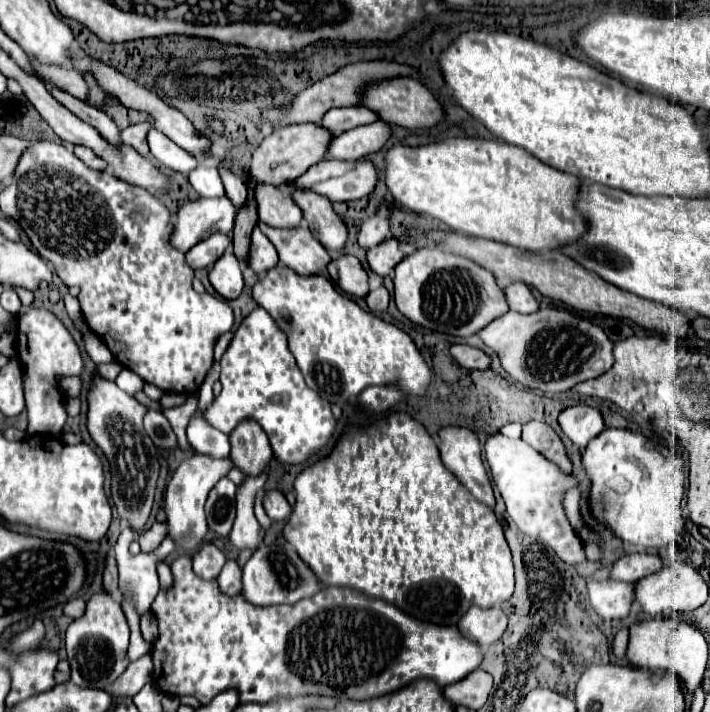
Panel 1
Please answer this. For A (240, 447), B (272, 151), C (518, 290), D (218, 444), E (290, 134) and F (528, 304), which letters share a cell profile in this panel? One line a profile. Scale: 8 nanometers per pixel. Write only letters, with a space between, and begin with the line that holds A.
A
B E
C F
D

